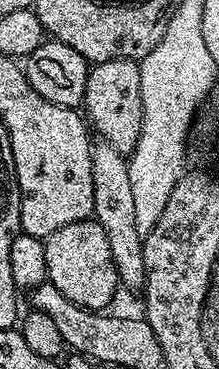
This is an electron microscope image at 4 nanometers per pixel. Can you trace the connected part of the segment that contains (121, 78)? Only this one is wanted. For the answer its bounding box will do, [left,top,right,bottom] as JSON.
[82,58,143,155]

